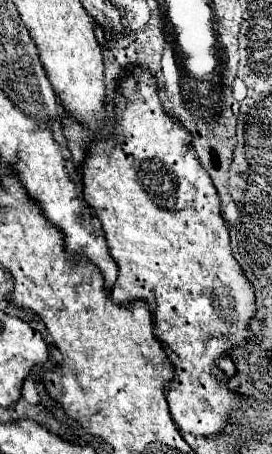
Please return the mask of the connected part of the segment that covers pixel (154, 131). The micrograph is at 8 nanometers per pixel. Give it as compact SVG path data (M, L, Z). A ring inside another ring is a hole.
M134 66L132 72L120 80L120 92L116 96L116 126L112 132L112 140L102 140L90 146L90 156L86 158L84 166L82 166L82 182L84 182L84 198L86 202L94 208L96 216L102 222L102 228L106 232L108 238L108 250L110 254L116 258L118 264L118 280L112 288L112 300L116 304L128 306L136 300L142 300L148 304L152 316L154 316L154 334L160 340L160 344L164 346L168 358L172 360L172 364L176 366L176 376L174 382L168 386L168 404L170 404L170 414L176 422L176 426L192 436L200 436L200 438L208 438L208 436L218 436L224 432L226 424L230 422L230 414L236 412L238 408L242 408L244 404L248 404L248 396L228 388L230 378L216 366L216 362L224 356L230 356L230 352L234 348L244 348L252 338L252 330L250 330L250 322L256 316L256 296L254 296L254 286L250 284L250 280L246 278L244 270L240 268L240 264L236 262L234 254L232 254L232 246L230 246L230 236L228 236L228 224L222 218L220 212L220 198L216 194L216 188L208 176L208 172L200 166L196 152L190 146L190 134L178 126L164 110L158 98L158 90L156 90L156 80L140 66Z

